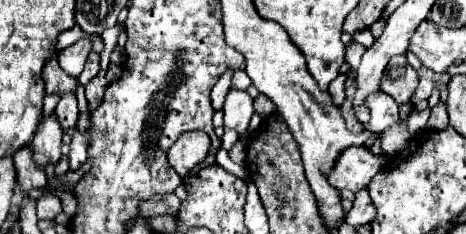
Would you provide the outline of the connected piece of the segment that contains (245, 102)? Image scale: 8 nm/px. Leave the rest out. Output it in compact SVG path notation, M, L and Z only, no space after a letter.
M231 89L227 93L223 113L225 113L225 127L237 131L241 135L241 139L247 141L247 137L249 137L249 119L255 113L253 99L249 97L249 93L241 91L241 89Z

